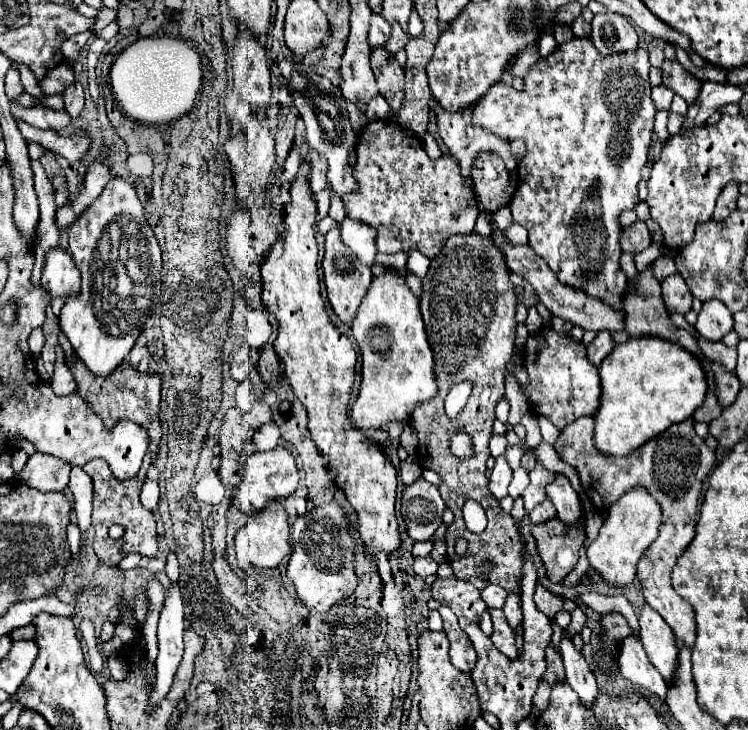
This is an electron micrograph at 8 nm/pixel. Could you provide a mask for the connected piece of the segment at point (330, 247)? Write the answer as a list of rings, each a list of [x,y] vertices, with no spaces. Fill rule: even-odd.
[[[339,226],[331,228],[329,234],[325,236],[325,258],[323,258],[323,270],[325,270],[325,286],[327,286],[327,298],[331,302],[331,308],[339,316],[343,324],[351,324],[355,318],[355,312],[367,294],[367,288],[371,286],[373,274],[371,268],[361,264],[355,254],[341,242],[339,236]]]

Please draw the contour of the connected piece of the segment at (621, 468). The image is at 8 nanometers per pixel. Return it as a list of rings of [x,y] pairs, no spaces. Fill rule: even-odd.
[[[591,416],[579,418],[563,428],[553,448],[557,450],[561,460],[571,464],[579,472],[585,494],[603,514],[619,496],[623,496],[623,492],[631,490],[635,484],[643,484],[643,488],[647,488],[651,496],[659,500],[659,504],[663,506],[663,522],[659,526],[659,536],[655,538],[655,544],[645,550],[645,556],[637,564],[637,578],[643,586],[645,602],[663,616],[663,620],[671,626],[675,638],[693,648],[695,612],[691,604],[679,600],[679,594],[673,590],[671,570],[675,566],[675,560],[685,552],[689,540],[695,536],[695,514],[703,490],[703,480],[713,470],[717,460],[715,452],[707,448],[707,444],[695,434],[693,418],[683,420],[683,424],[675,424],[675,428],[667,428],[667,432],[655,436],[651,444],[643,444],[643,448],[639,448],[635,456],[599,456],[599,452],[595,452],[595,446],[591,444]]]

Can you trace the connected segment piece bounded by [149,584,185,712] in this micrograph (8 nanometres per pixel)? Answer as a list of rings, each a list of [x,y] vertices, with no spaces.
[[[171,584],[169,592],[165,594],[165,608],[159,616],[157,638],[159,638],[159,656],[155,662],[155,688],[149,696],[149,712],[167,696],[175,672],[183,658],[183,602],[179,594],[179,584]]]

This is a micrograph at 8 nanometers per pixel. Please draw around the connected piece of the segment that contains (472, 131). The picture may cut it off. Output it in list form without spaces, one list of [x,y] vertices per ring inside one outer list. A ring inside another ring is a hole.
[[[437,104],[435,114],[439,136],[445,142],[449,154],[457,160],[463,178],[471,178],[473,162],[481,152],[497,154],[511,172],[517,168],[517,160],[511,156],[509,144],[505,140],[495,134],[487,134],[471,124],[471,108],[467,108],[467,112],[459,112],[459,116],[451,116]]]

